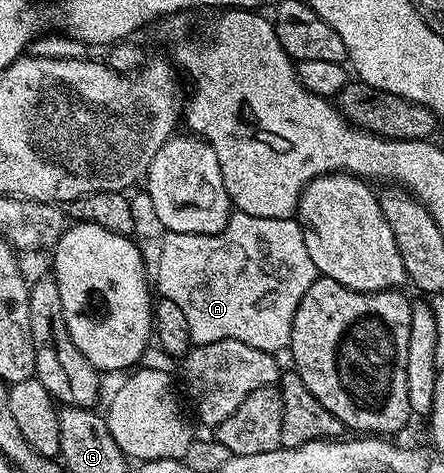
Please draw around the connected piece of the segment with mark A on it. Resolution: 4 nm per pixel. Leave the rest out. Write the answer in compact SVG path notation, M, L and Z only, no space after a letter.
M234 210L226 220L224 230L216 234L167 232L161 247L156 288L162 291L161 299L176 302L176 306L184 310L191 345L235 340L256 346L256 350L281 354L290 346L296 306L300 306L300 298L304 298L308 286L312 286L319 275L308 254L308 246L304 246L304 234L297 219L288 216L256 218Z

